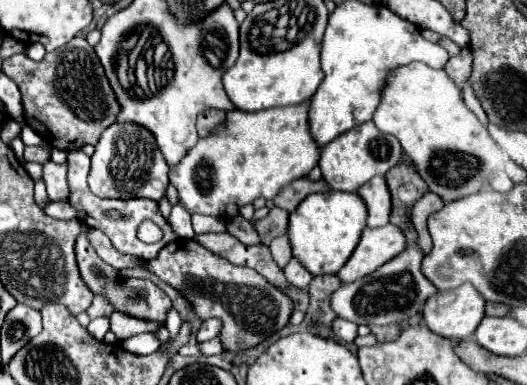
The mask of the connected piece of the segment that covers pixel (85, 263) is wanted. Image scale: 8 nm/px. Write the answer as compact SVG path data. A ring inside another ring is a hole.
M82 225L82 233L78 235L76 241L76 259L78 259L78 267L80 267L80 275L84 279L84 283L94 291L94 293L102 293L108 297L108 301L116 307L116 311L140 317L140 319L150 319L150 321L166 321L166 313L172 305L172 301L168 299L168 295L156 287L152 281L148 279L120 279L118 271L114 267L110 267L108 263L104 263L98 253L94 251L94 247L88 241L88 225Z

